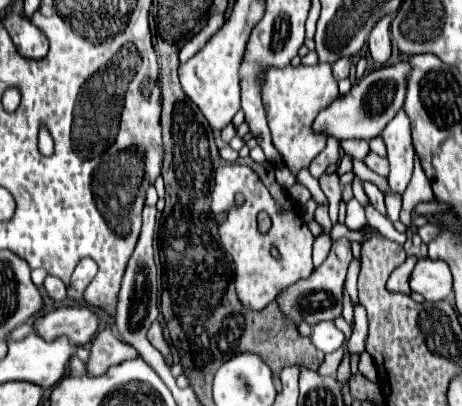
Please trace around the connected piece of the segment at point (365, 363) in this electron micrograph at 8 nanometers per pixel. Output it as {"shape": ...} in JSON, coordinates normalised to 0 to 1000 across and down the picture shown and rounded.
{"shape":[[[792,867],[779,877],[779,892],[775,892],[775,916],[779,916],[784,926],[792,926],[797,936],[818,941],[818,911],[814,911],[814,897],[810,897],[810,887],[805,887]]]}

